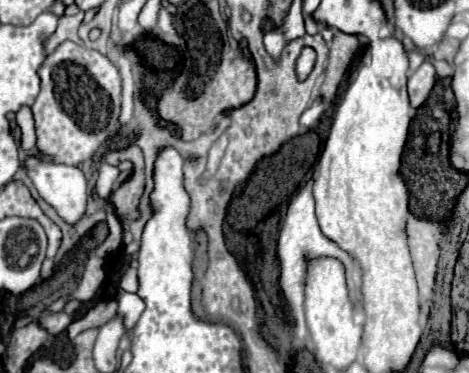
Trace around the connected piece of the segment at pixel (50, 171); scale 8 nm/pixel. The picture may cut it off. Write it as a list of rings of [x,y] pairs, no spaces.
[[[30,156],[30,158],[26,158],[26,168],[28,168],[28,176],[32,178],[40,198],[44,202],[48,202],[64,222],[76,224],[82,220],[82,216],[86,214],[86,206],[88,206],[88,184],[86,184],[84,172],[78,166],[50,164],[44,158]]]

